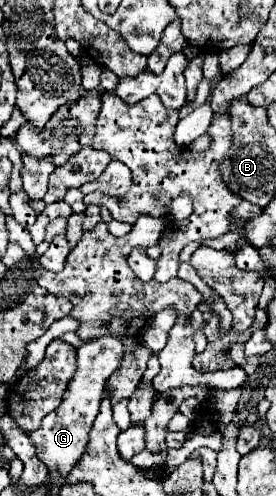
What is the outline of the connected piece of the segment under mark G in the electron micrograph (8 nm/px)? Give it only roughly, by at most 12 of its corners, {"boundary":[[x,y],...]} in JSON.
{"boundary":[[122,341],[78,349],[64,401],[26,433],[50,473],[66,477],[86,451]]}

